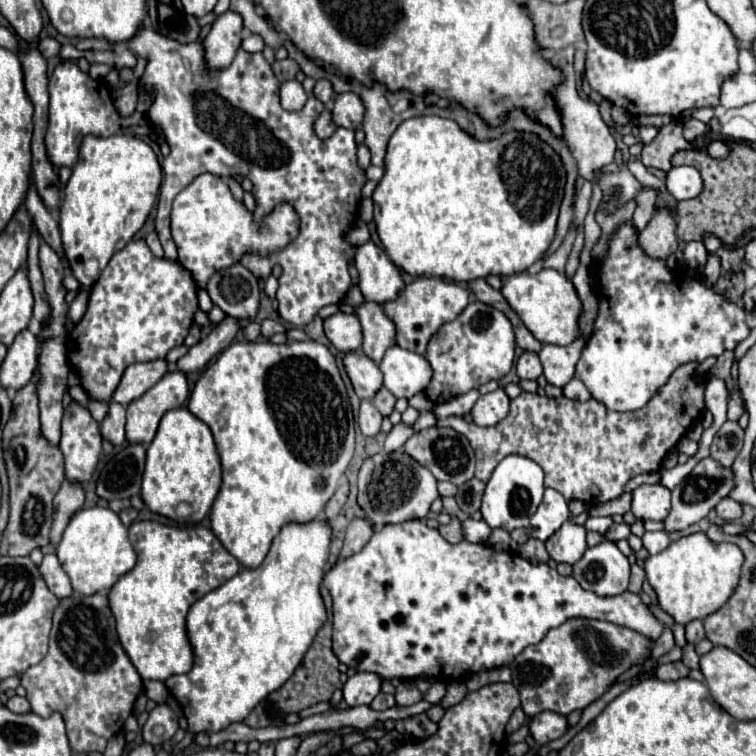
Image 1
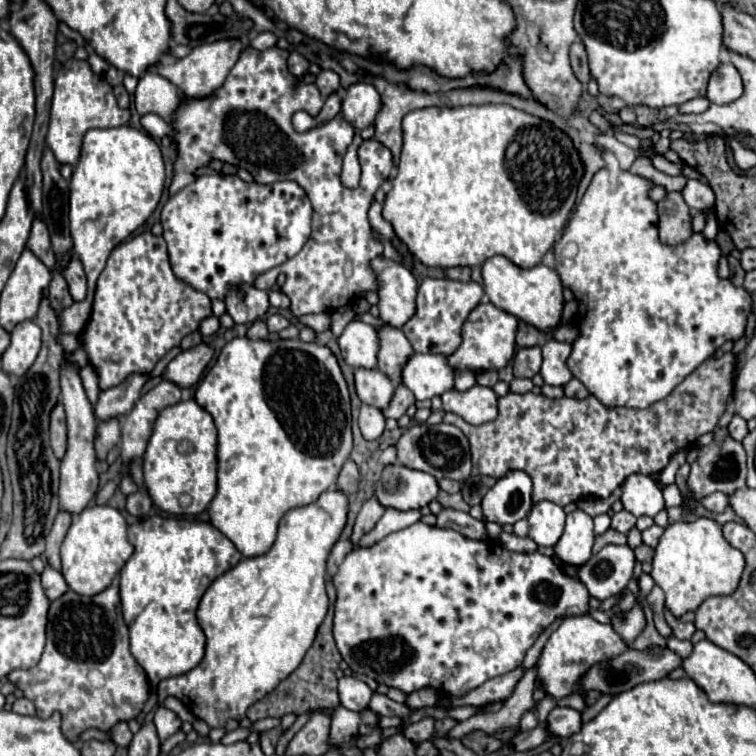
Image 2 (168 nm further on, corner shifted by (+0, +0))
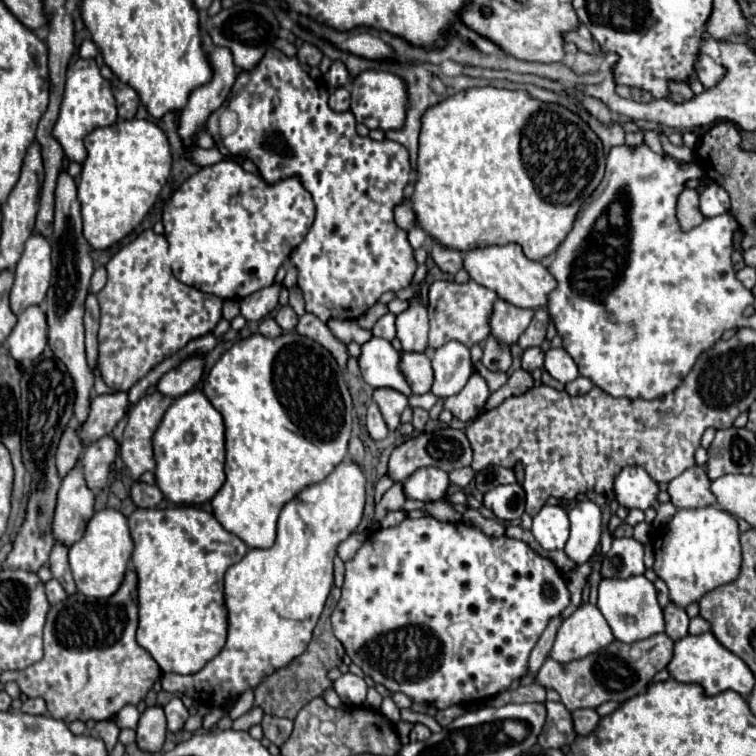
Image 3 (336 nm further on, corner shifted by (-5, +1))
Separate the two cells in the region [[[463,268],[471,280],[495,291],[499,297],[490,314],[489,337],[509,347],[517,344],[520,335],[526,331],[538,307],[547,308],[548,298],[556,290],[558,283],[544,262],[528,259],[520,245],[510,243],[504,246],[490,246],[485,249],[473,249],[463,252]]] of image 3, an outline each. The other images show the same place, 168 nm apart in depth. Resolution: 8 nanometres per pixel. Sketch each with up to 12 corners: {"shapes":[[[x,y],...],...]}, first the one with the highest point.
{"shapes":[[[515,243],[463,252],[471,280],[520,309],[558,286]],[[498,298],[488,321],[489,337],[517,344],[534,310]]]}

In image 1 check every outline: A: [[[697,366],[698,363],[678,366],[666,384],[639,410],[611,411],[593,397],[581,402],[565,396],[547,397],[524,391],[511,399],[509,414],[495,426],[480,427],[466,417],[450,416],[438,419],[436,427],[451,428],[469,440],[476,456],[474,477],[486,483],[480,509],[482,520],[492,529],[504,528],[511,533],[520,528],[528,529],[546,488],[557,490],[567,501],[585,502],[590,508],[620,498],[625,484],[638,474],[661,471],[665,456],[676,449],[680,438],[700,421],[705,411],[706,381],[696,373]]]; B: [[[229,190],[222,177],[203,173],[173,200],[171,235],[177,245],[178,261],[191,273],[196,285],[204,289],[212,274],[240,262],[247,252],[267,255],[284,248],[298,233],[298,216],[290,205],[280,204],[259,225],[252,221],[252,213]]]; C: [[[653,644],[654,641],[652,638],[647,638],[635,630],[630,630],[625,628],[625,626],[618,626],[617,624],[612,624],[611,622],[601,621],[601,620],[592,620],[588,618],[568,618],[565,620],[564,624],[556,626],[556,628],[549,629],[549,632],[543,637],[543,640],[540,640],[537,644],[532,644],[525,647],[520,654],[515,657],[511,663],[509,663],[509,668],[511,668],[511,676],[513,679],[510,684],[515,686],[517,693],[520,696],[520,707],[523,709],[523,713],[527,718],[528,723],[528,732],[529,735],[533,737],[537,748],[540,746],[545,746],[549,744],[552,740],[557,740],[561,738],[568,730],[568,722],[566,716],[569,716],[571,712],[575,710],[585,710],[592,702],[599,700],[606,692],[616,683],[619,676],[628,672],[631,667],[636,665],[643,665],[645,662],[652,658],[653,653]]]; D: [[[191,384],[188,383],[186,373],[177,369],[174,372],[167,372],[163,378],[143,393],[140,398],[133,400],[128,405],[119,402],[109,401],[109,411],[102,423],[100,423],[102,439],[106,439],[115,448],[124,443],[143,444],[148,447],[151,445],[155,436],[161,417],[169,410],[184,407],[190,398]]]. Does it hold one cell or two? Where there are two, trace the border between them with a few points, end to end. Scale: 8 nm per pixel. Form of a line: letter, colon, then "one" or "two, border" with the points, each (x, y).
A: two, border (487, 482), (492, 470), (507, 455), (519, 453), (530, 457), (541, 468), (546, 487)
B: one
C: two, border (565, 717), (560, 713), (546, 710), (527, 719)
D: two, border (126, 405), (124, 433), (127, 441)

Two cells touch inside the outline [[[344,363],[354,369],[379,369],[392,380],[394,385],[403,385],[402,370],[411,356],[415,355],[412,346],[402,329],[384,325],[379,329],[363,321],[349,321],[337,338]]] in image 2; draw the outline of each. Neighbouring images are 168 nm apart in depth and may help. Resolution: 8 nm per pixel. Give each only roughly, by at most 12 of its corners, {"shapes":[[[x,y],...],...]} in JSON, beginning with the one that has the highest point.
{"shapes":[[[349,321],[337,338],[344,363],[378,369],[378,329]],[[378,329],[378,369],[403,385],[412,346],[402,329]]]}

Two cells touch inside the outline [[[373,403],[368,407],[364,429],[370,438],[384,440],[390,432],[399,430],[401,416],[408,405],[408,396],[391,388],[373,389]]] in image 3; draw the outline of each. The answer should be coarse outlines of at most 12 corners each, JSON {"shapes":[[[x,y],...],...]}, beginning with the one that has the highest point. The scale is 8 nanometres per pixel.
{"shapes":[[[391,388],[373,389],[390,432],[399,430],[408,396]],[[375,402],[367,409],[363,427],[378,442],[390,434]]]}

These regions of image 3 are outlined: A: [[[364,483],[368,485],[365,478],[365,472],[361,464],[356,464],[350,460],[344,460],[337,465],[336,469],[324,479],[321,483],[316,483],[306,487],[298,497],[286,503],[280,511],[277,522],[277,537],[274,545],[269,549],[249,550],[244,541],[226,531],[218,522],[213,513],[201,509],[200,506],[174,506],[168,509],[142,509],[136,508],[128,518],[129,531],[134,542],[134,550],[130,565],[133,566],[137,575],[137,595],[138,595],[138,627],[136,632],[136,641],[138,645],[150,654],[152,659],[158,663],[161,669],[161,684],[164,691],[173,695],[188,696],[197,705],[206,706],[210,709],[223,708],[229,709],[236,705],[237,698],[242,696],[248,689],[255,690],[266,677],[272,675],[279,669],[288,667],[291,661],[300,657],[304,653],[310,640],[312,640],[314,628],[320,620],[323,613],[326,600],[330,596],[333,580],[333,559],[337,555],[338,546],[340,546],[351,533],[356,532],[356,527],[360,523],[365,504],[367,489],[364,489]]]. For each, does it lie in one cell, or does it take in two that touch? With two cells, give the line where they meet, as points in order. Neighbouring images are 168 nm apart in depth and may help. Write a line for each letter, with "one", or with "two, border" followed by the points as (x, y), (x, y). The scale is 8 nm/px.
A: two, border (248, 549), (223, 576), (223, 603), (226, 609), (224, 644), (196, 672), (163, 674)

